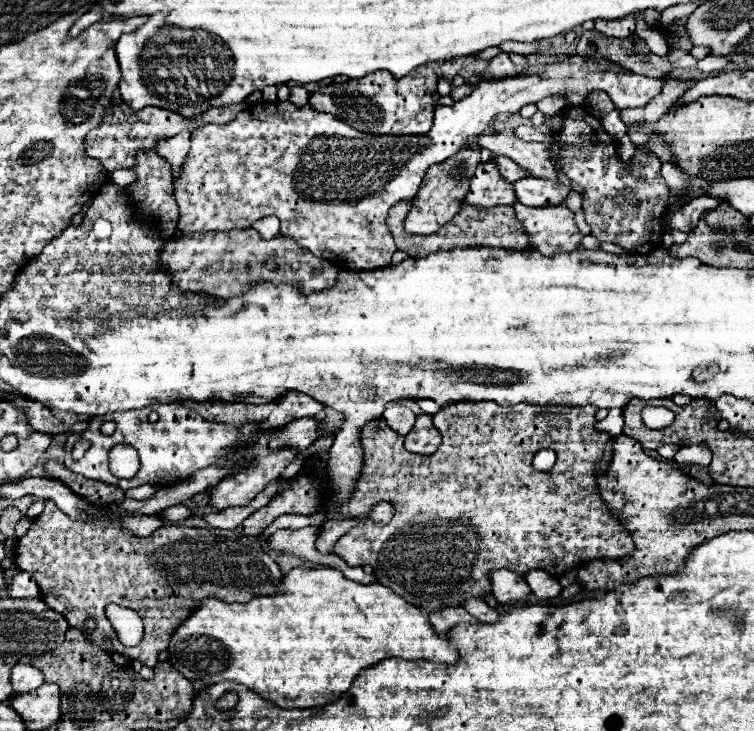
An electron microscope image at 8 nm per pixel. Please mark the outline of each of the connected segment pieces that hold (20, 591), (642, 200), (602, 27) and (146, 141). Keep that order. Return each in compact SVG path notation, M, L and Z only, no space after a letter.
M18 572L10 586L8 586L8 596L16 596L16 598L36 598L40 596L40 588L36 584L36 580L28 574L28 572Z
M568 106L558 112L558 116L562 118L562 128L556 138L582 140L574 144L556 140L550 146L550 160L560 166L562 174L582 188L582 210L592 234L600 242L612 242L636 254L660 248L660 226L664 232L666 214L666 182L660 176L660 158L652 152L640 150L630 162L624 162L618 154L618 142L584 106Z
M624 16L622 20L598 20L594 22L596 30L606 34L606 36L614 36L614 38L626 38L634 34L634 26L636 26L636 18L634 16Z
M122 102L118 106L110 106L110 110L106 112L106 118L102 120L102 124L86 136L86 154L92 156L92 158L98 158L102 162L102 166L106 168L106 172L112 172L116 168L130 168L130 166L134 166L136 152L138 150L150 150L156 140L172 138L182 130L194 132L196 128L200 128L202 124L208 124L208 122L228 124L242 110L244 110L244 104L228 106L228 108L210 108L194 120L186 120L186 118L178 116L176 112L170 112L170 110L164 110L164 108L146 106L142 110L132 110L128 104Z

